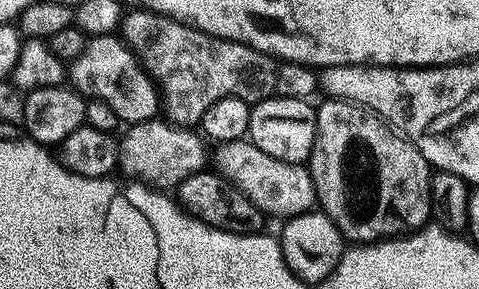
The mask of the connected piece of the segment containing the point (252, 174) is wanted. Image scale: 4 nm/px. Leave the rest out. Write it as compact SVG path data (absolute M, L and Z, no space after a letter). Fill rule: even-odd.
M248 138L220 145L218 152L221 153L218 156L216 153L215 156L215 164L217 160L216 171L224 176L233 187L247 194L251 198L251 202L255 202L255 206L270 217L281 216L280 218L288 218L314 211L317 204L317 191L315 190L315 182L305 164L279 162L279 158L271 158L271 154L263 154L263 150L259 150L259 146L255 146L253 141Z

